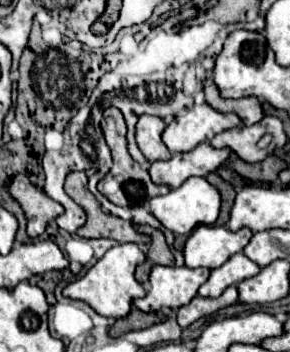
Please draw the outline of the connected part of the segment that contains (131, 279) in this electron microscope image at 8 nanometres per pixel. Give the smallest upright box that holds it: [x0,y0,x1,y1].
[63,243,145,319]

